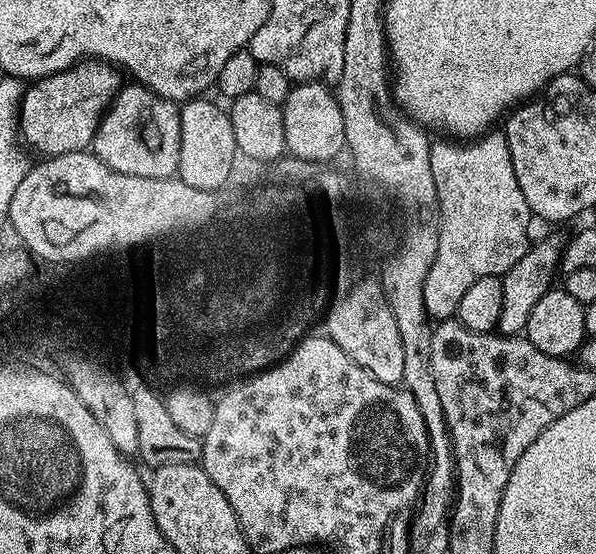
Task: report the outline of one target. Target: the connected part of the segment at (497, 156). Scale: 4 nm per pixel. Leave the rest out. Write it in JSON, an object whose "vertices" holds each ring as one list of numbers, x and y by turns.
{"vertices":[[492,129,476,138,468,147,454,147,451,143,431,143,431,168,433,185,437,185,437,226,439,240,429,277,425,277,425,309,432,320,442,321,452,318,459,310,461,297,473,286,473,281,481,277,506,275,521,257,525,257,533,242,531,223,533,216,525,193,513,173,513,157,509,157,507,136,502,130]]}

